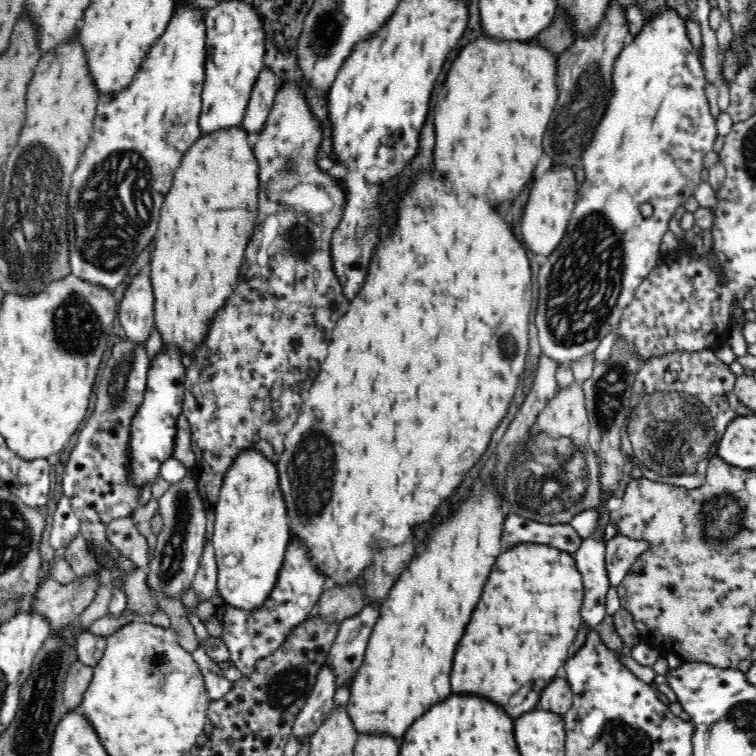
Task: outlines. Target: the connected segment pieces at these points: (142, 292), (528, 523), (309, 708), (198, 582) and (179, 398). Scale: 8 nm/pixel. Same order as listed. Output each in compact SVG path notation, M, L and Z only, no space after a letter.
M138 272L130 280L125 289L124 296L120 300L120 308L118 308L118 323L125 330L126 337L132 339L134 343L140 341L144 343L148 338L148 334L155 326L155 297L152 290L151 277L148 272Z
M511 513L504 520L504 548L516 543L530 542L550 545L573 554L581 545L582 536L570 523L548 524Z
M325 661L318 671L315 685L307 698L307 703L296 717L293 734L302 742L302 736L308 734L314 736L318 726L322 724L330 709L333 708L334 694L336 694L336 671L334 667Z
M207 538L203 544L202 556L200 557L197 573L194 575L191 587L197 593L199 599L205 599L215 595L217 590L218 567L215 559L212 539Z
M163 343L159 352L149 360L147 385L142 402L136 407L130 421L130 436L127 446L127 484L139 488L154 486L160 476L160 466L173 457L176 438L176 422L183 412L184 385L186 380L185 364L182 363L182 351L174 343Z

